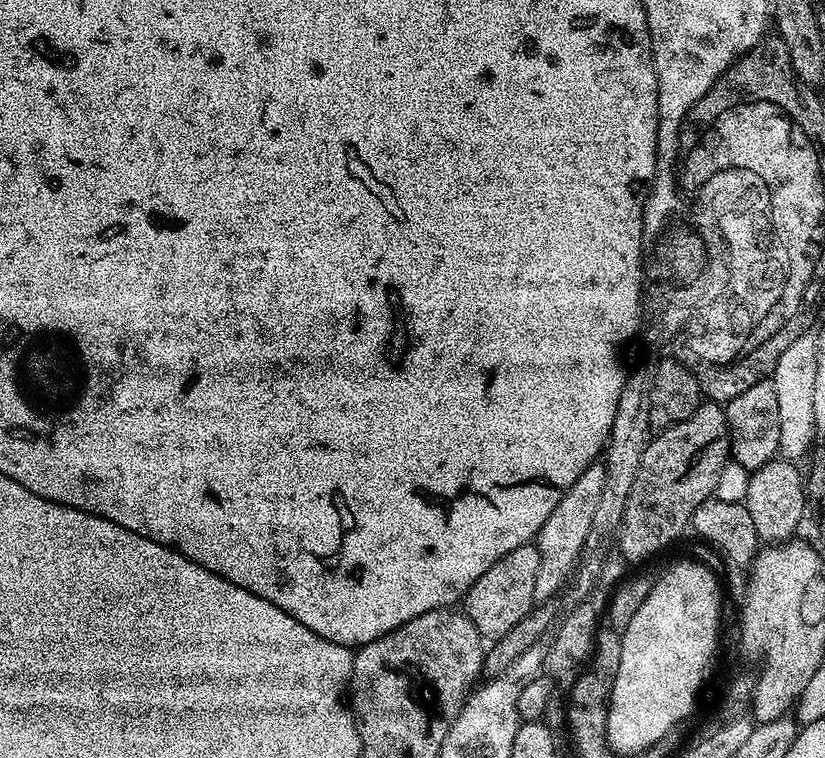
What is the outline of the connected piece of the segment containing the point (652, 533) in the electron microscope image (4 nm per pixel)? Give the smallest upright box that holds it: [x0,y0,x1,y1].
[618,402,730,560]

